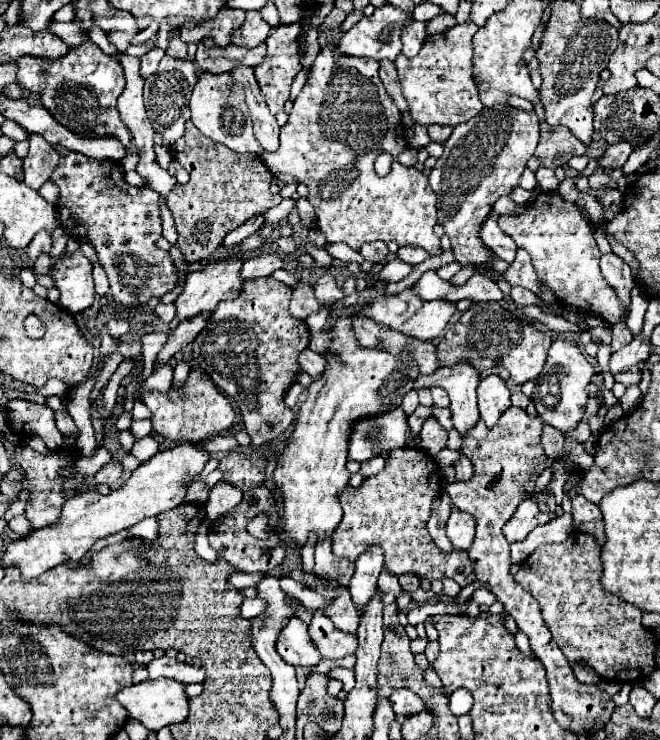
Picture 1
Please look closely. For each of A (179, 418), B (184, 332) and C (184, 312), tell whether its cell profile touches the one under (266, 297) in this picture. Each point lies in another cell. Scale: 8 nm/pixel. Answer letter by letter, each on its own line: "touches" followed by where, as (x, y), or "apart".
A: touches (218, 388)
B: touches (202, 329)
C: touches (230, 299)

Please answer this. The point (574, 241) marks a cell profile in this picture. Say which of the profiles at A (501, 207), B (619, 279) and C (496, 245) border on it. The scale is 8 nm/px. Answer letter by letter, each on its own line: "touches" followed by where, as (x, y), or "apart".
A: touches (511, 214)
B: touches (609, 283)
C: touches (506, 233)

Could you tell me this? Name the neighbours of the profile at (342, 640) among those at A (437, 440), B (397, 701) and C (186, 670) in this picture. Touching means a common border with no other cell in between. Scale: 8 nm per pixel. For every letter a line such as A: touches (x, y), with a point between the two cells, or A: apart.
A: apart
B: apart
C: apart

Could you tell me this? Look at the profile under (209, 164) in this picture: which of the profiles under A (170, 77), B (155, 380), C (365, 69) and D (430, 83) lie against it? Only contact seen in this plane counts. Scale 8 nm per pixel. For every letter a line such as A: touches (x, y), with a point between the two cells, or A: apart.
A: touches (182, 135)
B: apart
C: touches (266, 165)
D: apart

